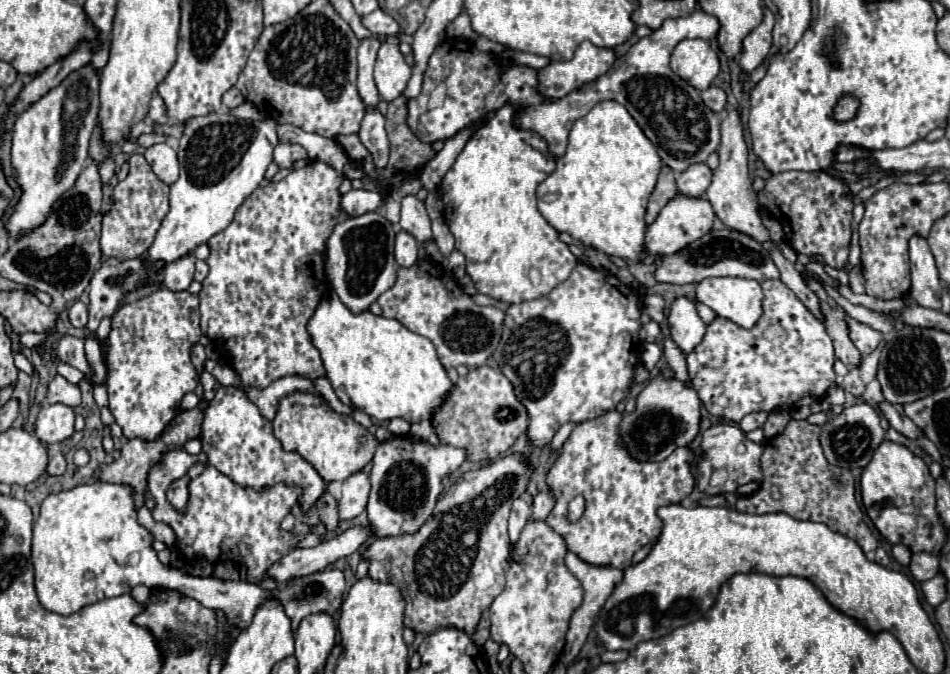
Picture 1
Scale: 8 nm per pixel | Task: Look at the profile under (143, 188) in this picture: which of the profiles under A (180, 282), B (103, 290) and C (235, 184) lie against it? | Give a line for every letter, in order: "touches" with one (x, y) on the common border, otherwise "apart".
A: apart
B: touches (121, 259)
C: touches (162, 221)

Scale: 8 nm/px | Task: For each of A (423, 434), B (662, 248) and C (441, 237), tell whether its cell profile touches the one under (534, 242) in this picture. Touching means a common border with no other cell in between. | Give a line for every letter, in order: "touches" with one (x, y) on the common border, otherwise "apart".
A: apart
B: apart
C: touches (450, 231)

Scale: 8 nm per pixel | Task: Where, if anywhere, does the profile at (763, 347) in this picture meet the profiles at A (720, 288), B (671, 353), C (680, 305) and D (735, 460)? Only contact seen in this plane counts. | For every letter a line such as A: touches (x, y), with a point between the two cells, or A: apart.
A: touches (756, 321)
B: touches (687, 371)
C: touches (699, 342)
D: touches (730, 422)

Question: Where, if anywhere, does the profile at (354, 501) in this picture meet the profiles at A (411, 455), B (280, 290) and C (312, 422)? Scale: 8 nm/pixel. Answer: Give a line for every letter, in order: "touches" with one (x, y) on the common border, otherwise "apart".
A: touches (368, 493)
B: apart
C: touches (351, 474)

